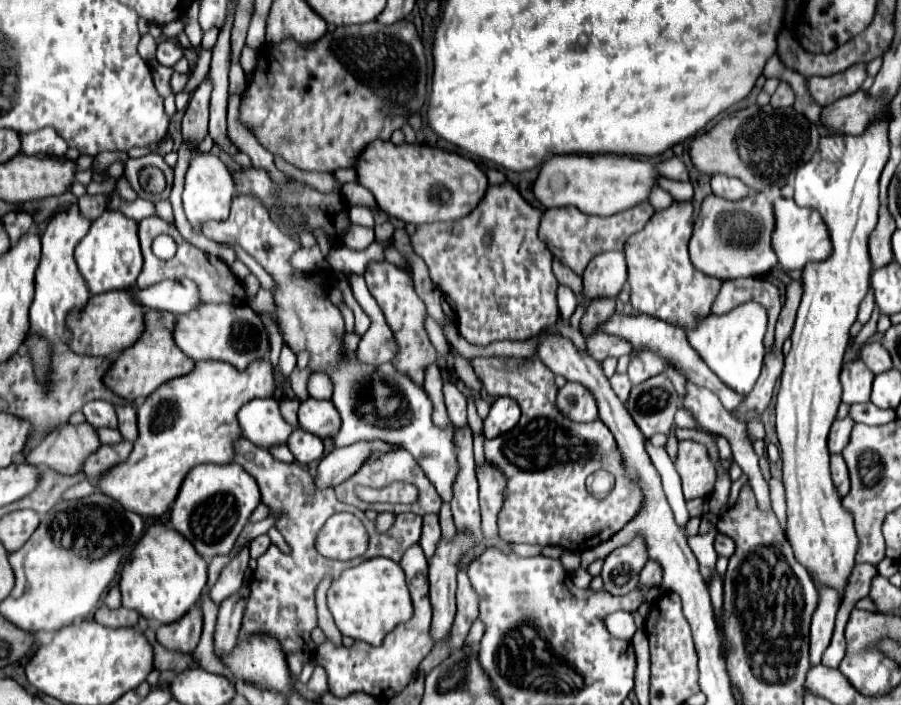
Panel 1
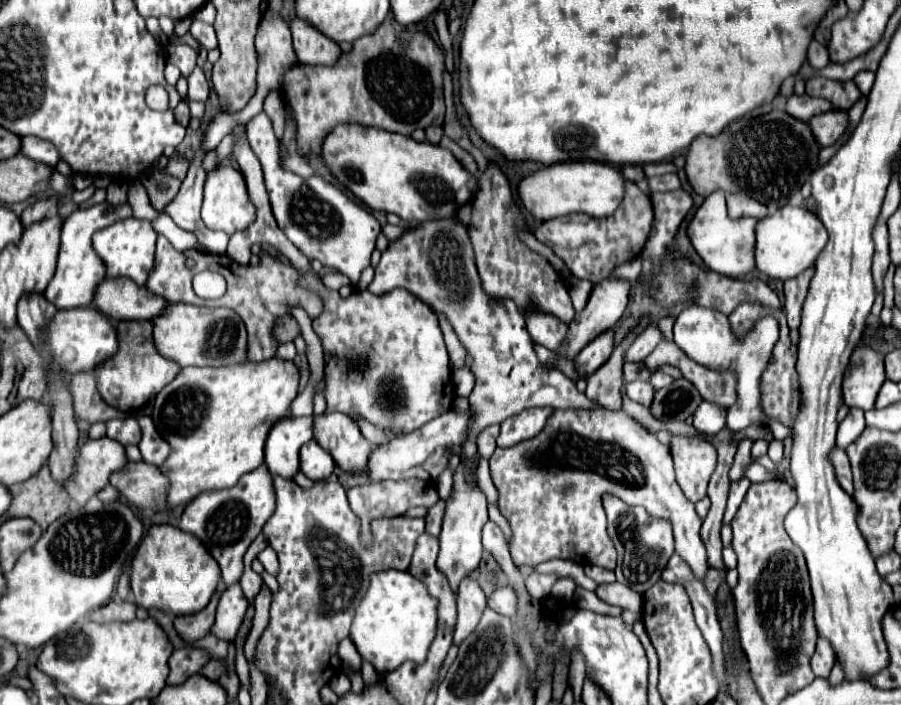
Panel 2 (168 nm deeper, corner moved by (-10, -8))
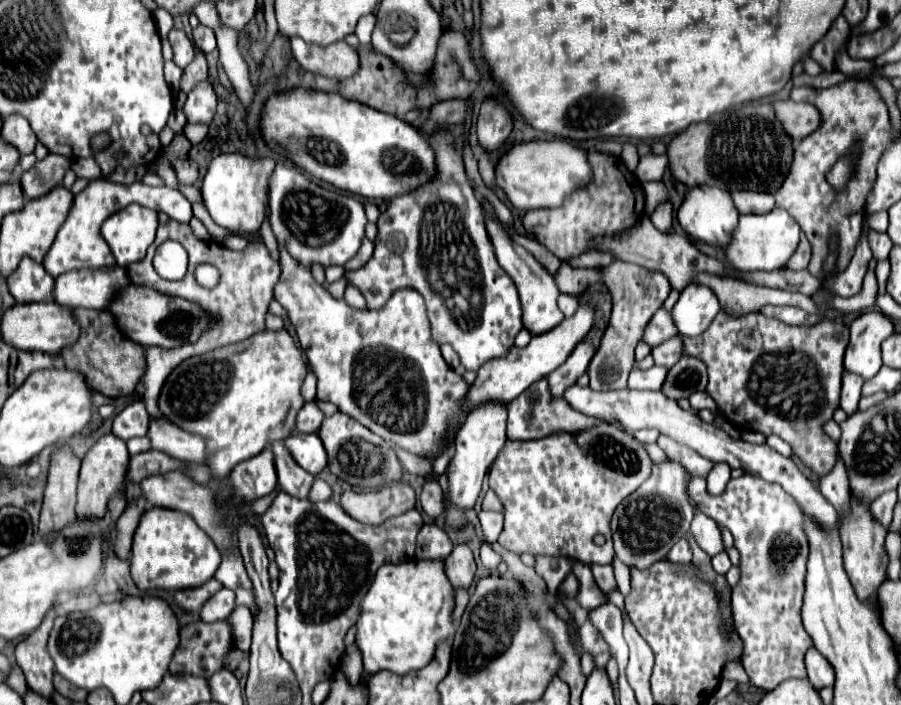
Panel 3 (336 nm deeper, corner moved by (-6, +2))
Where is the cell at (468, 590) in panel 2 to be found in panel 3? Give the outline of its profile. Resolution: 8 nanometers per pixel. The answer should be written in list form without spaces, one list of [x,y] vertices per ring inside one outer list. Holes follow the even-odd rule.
[[[455,546],[445,560],[445,572],[453,588],[469,588],[475,580],[475,560],[469,546]]]

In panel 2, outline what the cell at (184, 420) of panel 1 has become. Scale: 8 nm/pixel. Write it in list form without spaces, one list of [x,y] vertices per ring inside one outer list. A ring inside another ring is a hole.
[[[271,358],[265,362],[245,362],[227,368],[183,368],[179,376],[157,394],[153,422],[157,432],[169,440],[171,454],[161,464],[161,474],[169,478],[167,506],[177,508],[191,502],[205,490],[233,488],[239,478],[263,464],[263,446],[269,428],[281,416],[289,416],[289,404],[297,396],[299,372],[293,362]]]

